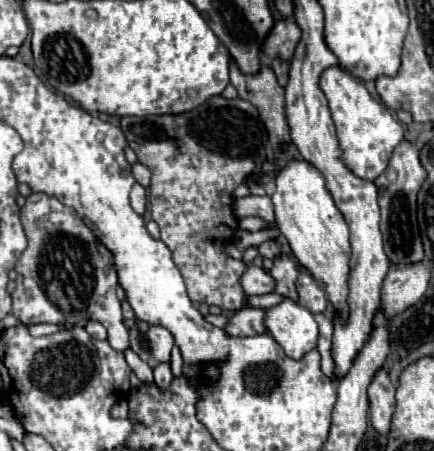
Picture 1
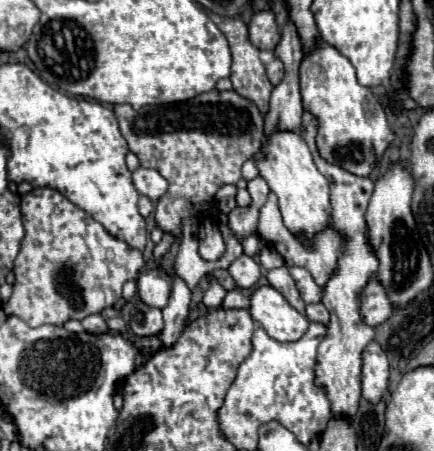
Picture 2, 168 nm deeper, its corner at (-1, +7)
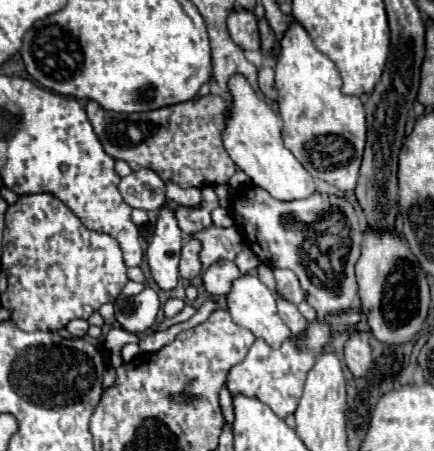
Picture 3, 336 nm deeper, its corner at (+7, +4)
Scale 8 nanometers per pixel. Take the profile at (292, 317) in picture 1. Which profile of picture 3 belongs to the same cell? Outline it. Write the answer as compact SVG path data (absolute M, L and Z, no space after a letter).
M242 275L240 279L236 279L232 291L228 293L228 311L232 315L232 319L240 325L246 327L254 333L254 337L264 339L270 347L280 347L280 343L284 339L288 339L292 333L288 329L288 325L278 317L276 311L276 301L272 291L268 291L268 287L264 287L264 283L260 283L258 277L252 275Z

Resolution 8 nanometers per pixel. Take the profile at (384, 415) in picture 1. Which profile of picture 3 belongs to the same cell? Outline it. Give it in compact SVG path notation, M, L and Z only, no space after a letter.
M354 331L344 345L344 361L354 377L364 377L372 367L372 349L364 331Z

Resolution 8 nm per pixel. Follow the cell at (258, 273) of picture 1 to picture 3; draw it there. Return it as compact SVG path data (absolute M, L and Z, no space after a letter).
M216 261L210 265L204 273L204 287L210 295L228 295L232 289L232 283L242 277L240 269L236 267L234 261Z

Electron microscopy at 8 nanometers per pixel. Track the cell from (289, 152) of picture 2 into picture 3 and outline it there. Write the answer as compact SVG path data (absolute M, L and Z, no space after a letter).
M234 75L230 87L232 109L224 131L224 149L232 161L254 181L254 185L266 189L274 199L296 201L316 193L314 177L302 167L302 163L284 147L282 119L272 107L262 101L242 75Z

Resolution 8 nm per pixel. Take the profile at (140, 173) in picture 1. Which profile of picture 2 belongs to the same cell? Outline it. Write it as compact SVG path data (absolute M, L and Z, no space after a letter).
M138 168L136 172L132 172L132 184L140 196L150 198L154 204L168 190L168 182L160 176L160 172L156 172L152 168Z

